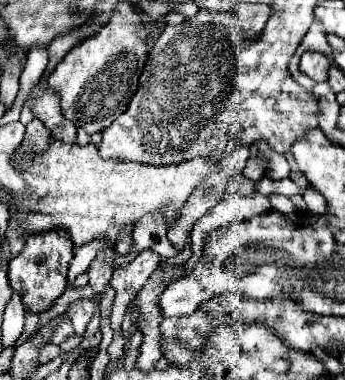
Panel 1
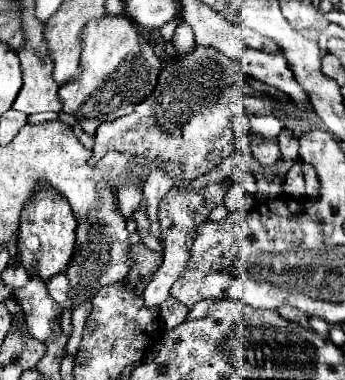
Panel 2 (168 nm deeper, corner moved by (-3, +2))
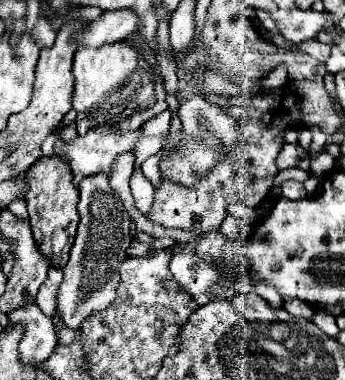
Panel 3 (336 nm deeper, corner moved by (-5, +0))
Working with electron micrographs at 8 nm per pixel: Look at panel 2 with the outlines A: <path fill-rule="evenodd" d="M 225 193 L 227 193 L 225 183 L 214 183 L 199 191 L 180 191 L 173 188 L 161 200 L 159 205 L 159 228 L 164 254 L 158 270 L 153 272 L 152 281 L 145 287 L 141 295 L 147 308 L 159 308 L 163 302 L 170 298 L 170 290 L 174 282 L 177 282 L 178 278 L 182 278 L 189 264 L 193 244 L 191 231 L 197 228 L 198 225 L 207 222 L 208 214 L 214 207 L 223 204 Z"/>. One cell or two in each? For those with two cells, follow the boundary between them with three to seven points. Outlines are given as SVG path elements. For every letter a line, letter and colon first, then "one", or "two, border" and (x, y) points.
A: one

